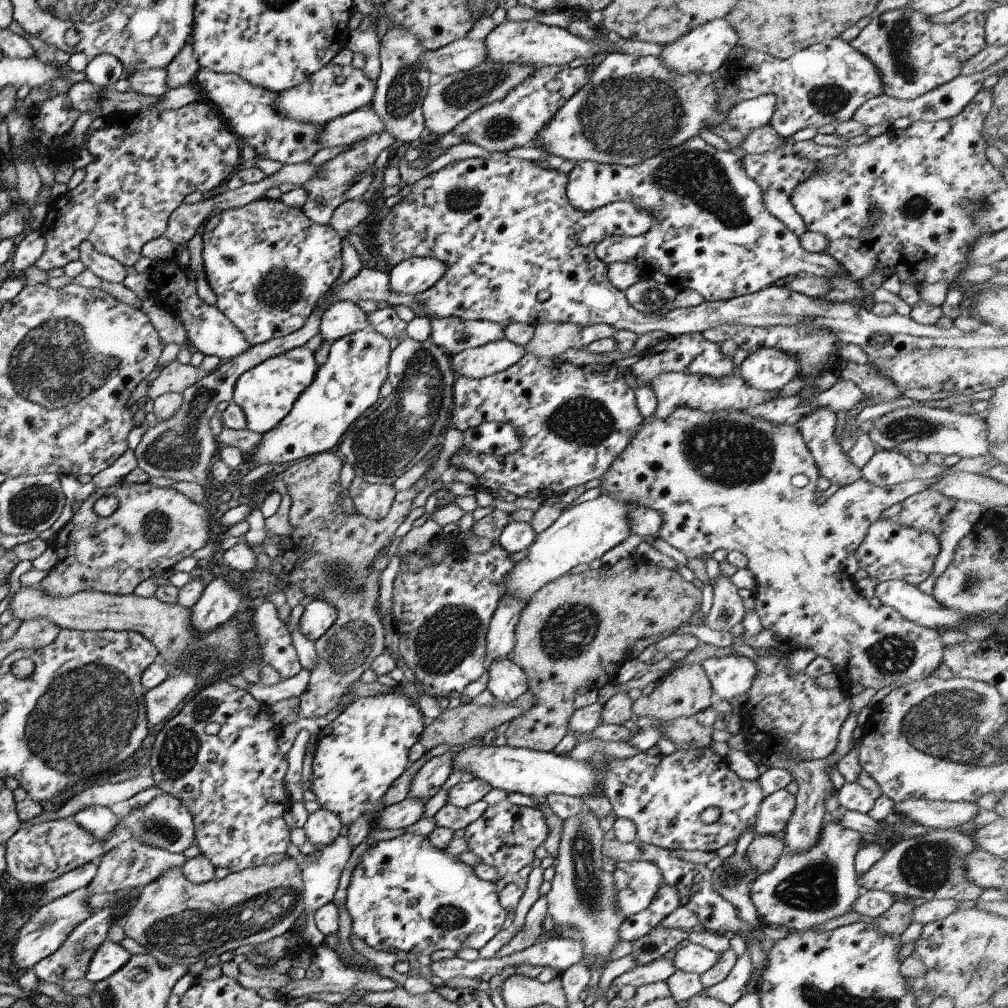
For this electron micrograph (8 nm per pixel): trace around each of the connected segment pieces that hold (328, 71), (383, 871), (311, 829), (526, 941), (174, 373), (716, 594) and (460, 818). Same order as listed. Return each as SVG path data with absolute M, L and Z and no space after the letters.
M329 62L309 75L301 84L276 93L272 109L281 117L287 117L292 121L322 125L335 117L369 106L374 86L375 84L366 78L361 69Z
M401 834L386 841L377 841L362 854L361 862L354 866L350 875L344 907L352 922L349 930L367 946L375 950L395 948L405 953L429 956L441 949L451 952L461 948L478 950L501 930L507 912L498 904L494 884L477 878L473 869L456 856L437 850L427 837Z
M318 808L307 815L303 823L304 835L313 844L327 844L339 834L339 817L326 808Z
M546 894L539 895L527 911L522 927L515 933L515 941L506 943L491 958L501 958L523 949L529 948L537 942L542 934L541 924L546 914Z
M175 359L163 367L152 380L145 394L153 400L163 393L182 393L188 386L195 384L204 373L190 363L181 364Z
M717 577L713 584L713 597L705 626L715 632L728 631L744 617L743 604L737 589L727 578Z
M479 800L466 806L465 808L457 808L453 805L443 805L433 817L436 827L443 827L454 830L461 830L474 820L477 820L483 811L487 808L487 804L483 800Z

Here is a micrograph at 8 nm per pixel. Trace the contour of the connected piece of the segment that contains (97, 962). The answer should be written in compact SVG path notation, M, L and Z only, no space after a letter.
M102 942L92 954L84 978L93 983L102 981L123 967L129 958L131 955L119 943Z

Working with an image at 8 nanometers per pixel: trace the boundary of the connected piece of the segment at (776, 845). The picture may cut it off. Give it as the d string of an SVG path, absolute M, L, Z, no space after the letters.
M753 834L752 841L746 848L746 859L759 873L768 871L777 860L778 854L785 850L782 836Z

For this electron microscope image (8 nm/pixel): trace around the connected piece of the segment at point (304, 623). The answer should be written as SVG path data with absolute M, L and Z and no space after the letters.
M313 600L303 607L298 620L298 631L308 641L316 641L333 623L336 608L325 601Z

